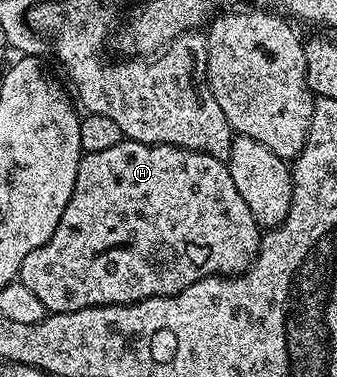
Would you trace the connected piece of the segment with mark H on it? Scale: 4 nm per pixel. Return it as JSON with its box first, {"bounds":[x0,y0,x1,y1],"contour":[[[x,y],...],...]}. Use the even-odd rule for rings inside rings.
{"bounds":[20,138,263,313],"contour":[[[123,138],[123,140],[122,140],[122,142],[120,142],[120,143],[117,143],[117,144],[116,144],[116,145],[112,145],[112,149],[110,149],[110,153],[106,153],[106,163],[108,163],[108,159],[110,159],[110,155],[120,155],[120,181],[122,181],[122,183],[120,183],[120,189],[116,189],[116,187],[114,187],[114,183],[112,183],[112,185],[110,185],[110,187],[112,187],[112,189],[106,189],[106,191],[108,191],[108,193],[110,193],[110,191],[112,191],[112,193],[110,193],[110,195],[112,195],[112,197],[116,197],[116,195],[118,195],[118,193],[114,193],[114,191],[120,191],[120,195],[122,195],[122,191],[126,191],[126,193],[128,193],[128,195],[130,195],[130,197],[128,197],[128,201],[112,201],[112,205],[106,205],[106,217],[100,217],[100,221],[68,221],[68,219],[66,219],[66,218],[65,218],[65,217],[63,217],[63,215],[62,215],[62,216],[61,216],[61,217],[60,217],[60,225],[56,225],[56,229],[55,229],[55,230],[54,230],[54,232],[53,232],[53,233],[52,233],[52,237],[51,237],[51,238],[50,238],[50,239],[49,239],[49,240],[48,240],[48,241],[47,241],[47,242],[46,242],[46,243],[45,243],[45,244],[44,244],[44,245],[40,245],[40,249],[32,249],[32,253],[28,253],[28,257],[24,257],[24,265],[23,265],[23,266],[22,266],[22,269],[21,269],[21,272],[20,272],[20,280],[21,280],[21,283],[23,283],[23,284],[24,284],[24,285],[26,285],[26,286],[27,286],[27,287],[28,287],[28,289],[30,289],[30,290],[31,290],[31,291],[32,291],[32,293],[34,293],[34,294],[35,294],[35,295],[36,295],[36,298],[37,298],[37,300],[39,300],[39,301],[41,301],[41,300],[42,300],[42,299],[46,299],[46,301],[48,301],[48,305],[52,305],[52,313],[57,313],[57,312],[59,312],[59,311],[75,311],[75,310],[76,310],[76,309],[84,309],[84,308],[85,308],[85,307],[103,307],[103,306],[104,306],[104,305],[120,305],[120,304],[121,304],[121,303],[139,303],[139,302],[140,302],[140,301],[144,301],[144,300],[145,300],[145,299],[151,299],[151,298],[152,298],[152,297],[160,297],[160,296],[161,296],[161,295],[179,295],[179,294],[180,294],[180,292],[182,292],[182,291],[183,291],[183,290],[184,290],[184,289],[188,289],[188,285],[192,285],[192,284],[193,284],[193,283],[195,283],[195,282],[196,282],[196,281],[200,281],[200,280],[201,280],[201,279],[206,279],[206,278],[207,278],[207,277],[209,277],[209,276],[210,276],[210,275],[224,275],[224,276],[227,276],[227,277],[229,277],[229,276],[232,276],[232,275],[241,275],[241,274],[242,274],[242,272],[243,272],[243,271],[246,271],[246,270],[248,270],[248,269],[249,269],[249,267],[251,267],[251,265],[253,265],[253,263],[254,263],[254,259],[255,259],[255,257],[256,257],[256,256],[257,256],[257,255],[258,255],[258,247],[259,247],[259,246],[260,246],[260,244],[262,244],[262,237],[263,237],[263,232],[262,232],[262,231],[261,231],[261,230],[260,230],[260,228],[259,228],[259,226],[258,226],[258,222],[257,222],[257,221],[256,221],[256,217],[252,217],[252,209],[248,209],[248,201],[244,201],[244,198],[243,198],[243,197],[240,197],[240,192],[239,192],[239,190],[238,190],[238,189],[236,189],[236,184],[235,184],[235,182],[234,182],[234,180],[233,180],[233,179],[232,179],[232,173],[231,173],[231,172],[230,172],[230,169],[229,169],[229,166],[227,166],[227,164],[226,164],[226,163],[225,163],[225,162],[223,162],[223,160],[220,160],[220,159],[217,159],[217,158],[216,158],[216,157],[212,157],[212,156],[211,156],[211,155],[209,155],[209,154],[208,154],[208,153],[200,153],[200,152],[199,152],[199,151],[184,151],[184,150],[182,150],[182,148],[180,148],[180,147],[169,147],[169,146],[168,146],[168,145],[164,145],[164,144],[163,144],[163,143],[137,143],[137,142],[136,142],[136,141],[132,141],[132,140],[131,140],[131,139],[128,139],[128,138]],[[80,261],[82,261],[82,265],[86,265],[86,289],[84,289],[84,269],[82,269],[82,271],[80,271],[80,269],[78,269],[78,267],[74,267],[74,269],[68,269],[68,267],[64,267],[64,269],[62,269],[62,265],[68,265],[68,263],[70,263],[70,265],[72,265],[72,263],[74,263],[74,265],[80,265]]]}

